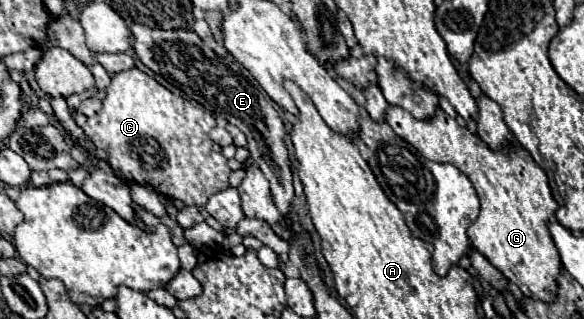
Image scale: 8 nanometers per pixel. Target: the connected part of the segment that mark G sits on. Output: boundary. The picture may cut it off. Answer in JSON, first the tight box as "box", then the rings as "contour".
{"box":[388,107,560,303],"contour":[[[402,107],[388,109],[388,125],[416,147],[426,159],[434,163],[450,163],[460,169],[470,181],[480,199],[478,219],[470,225],[468,237],[502,275],[518,285],[518,289],[536,301],[552,303],[558,291],[560,255],[550,237],[548,223],[558,211],[558,203],[548,187],[544,169],[538,169],[530,155],[520,145],[510,145],[504,151],[492,151],[478,135],[472,135],[456,119],[448,117],[442,109],[430,121],[410,117]]]}

